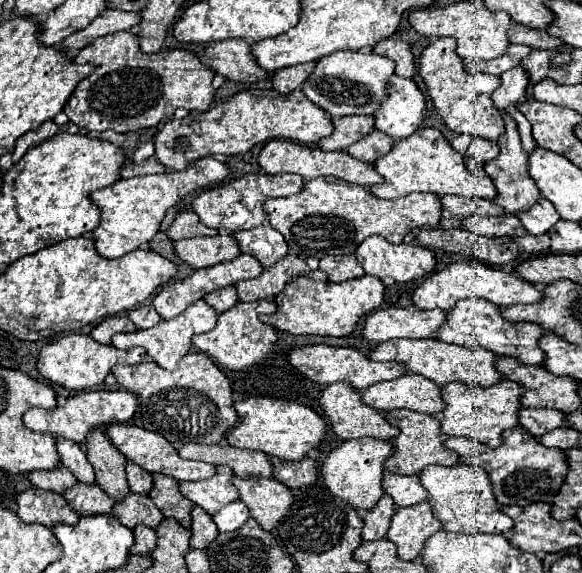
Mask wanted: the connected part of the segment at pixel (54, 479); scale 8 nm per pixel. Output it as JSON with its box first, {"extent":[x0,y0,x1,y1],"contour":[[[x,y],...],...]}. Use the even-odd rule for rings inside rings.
{"extent":[28,466,78,492],"contour":[[[58,466],[52,470],[34,470],[28,474],[28,480],[32,486],[42,488],[42,490],[52,490],[52,492],[66,492],[66,488],[72,488],[78,480],[74,480],[72,472],[66,466]]]}

